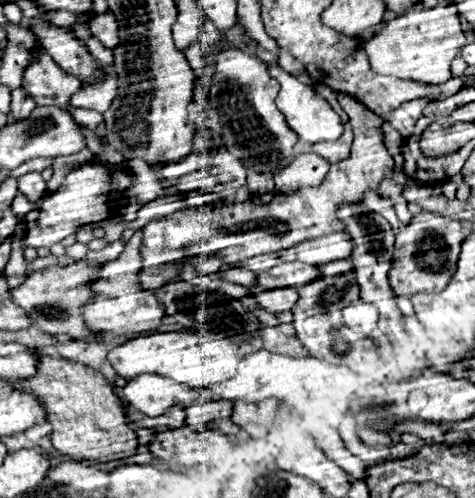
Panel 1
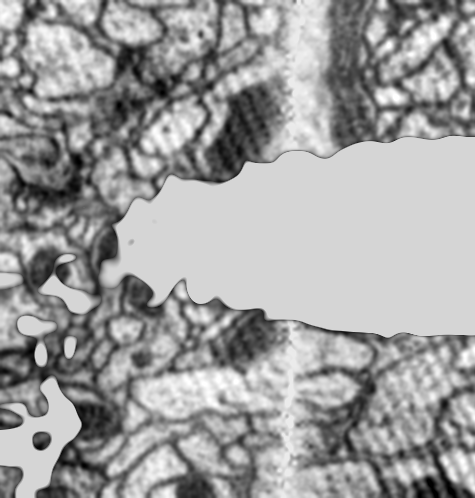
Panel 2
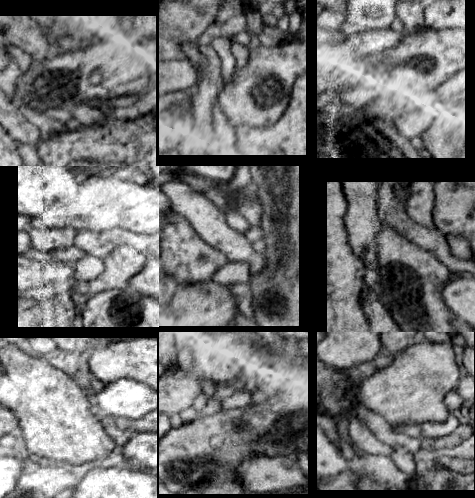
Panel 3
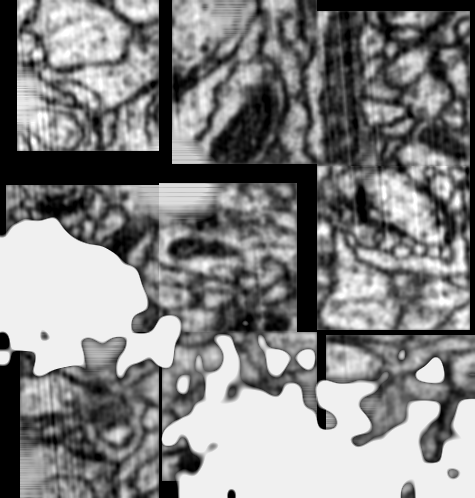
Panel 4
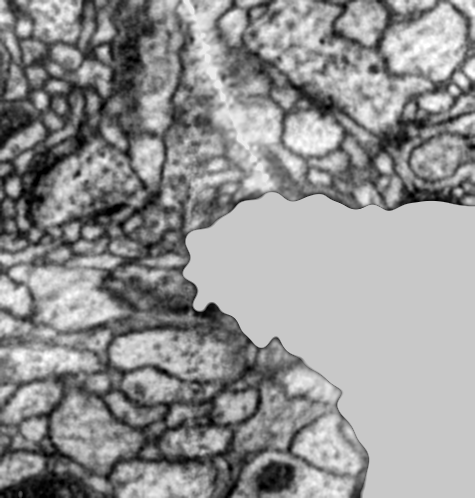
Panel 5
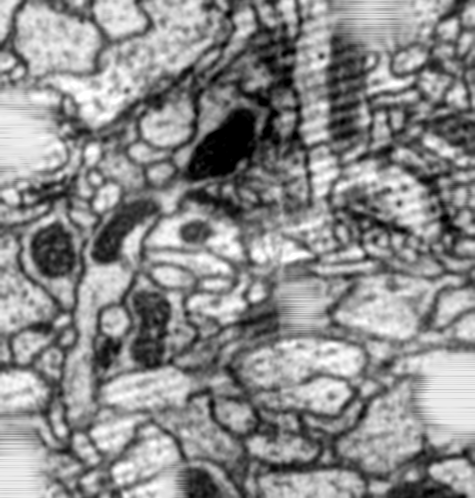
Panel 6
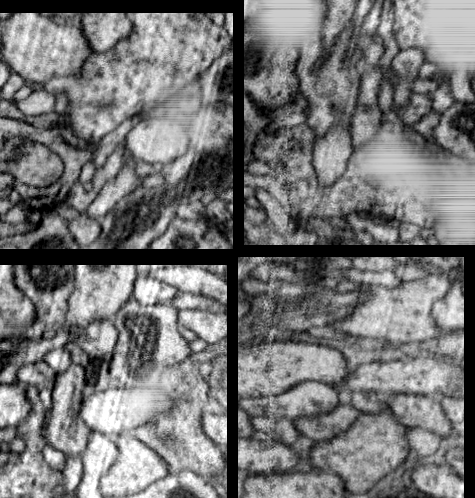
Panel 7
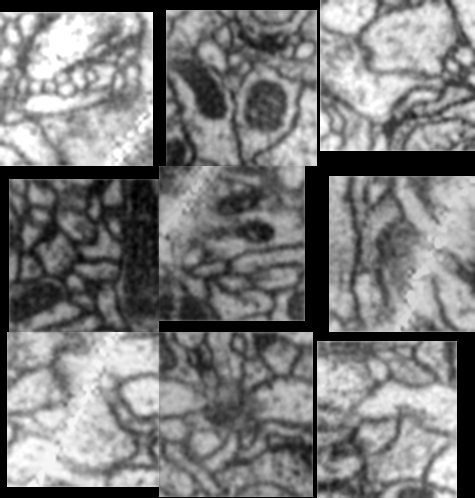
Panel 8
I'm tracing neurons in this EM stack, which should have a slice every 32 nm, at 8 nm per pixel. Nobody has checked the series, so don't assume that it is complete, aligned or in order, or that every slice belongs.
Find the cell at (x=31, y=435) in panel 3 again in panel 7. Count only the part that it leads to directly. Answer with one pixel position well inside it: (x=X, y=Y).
(x=374, y=446)

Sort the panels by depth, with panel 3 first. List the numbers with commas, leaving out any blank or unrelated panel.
3, 2, 1, 4, 8, 6, 5, 7

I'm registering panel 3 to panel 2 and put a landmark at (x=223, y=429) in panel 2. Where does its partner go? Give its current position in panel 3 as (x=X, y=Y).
(x=100, y=243)

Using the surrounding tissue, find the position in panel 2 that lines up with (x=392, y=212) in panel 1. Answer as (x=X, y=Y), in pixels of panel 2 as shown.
(x=89, y=226)

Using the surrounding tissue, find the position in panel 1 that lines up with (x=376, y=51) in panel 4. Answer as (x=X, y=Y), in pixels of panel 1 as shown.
(x=100, y=36)

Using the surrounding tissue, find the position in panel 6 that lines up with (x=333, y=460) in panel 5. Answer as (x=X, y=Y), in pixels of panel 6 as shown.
(x=138, y=467)

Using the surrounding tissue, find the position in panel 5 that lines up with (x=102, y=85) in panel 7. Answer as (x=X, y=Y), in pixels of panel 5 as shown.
(x=370, y=80)

